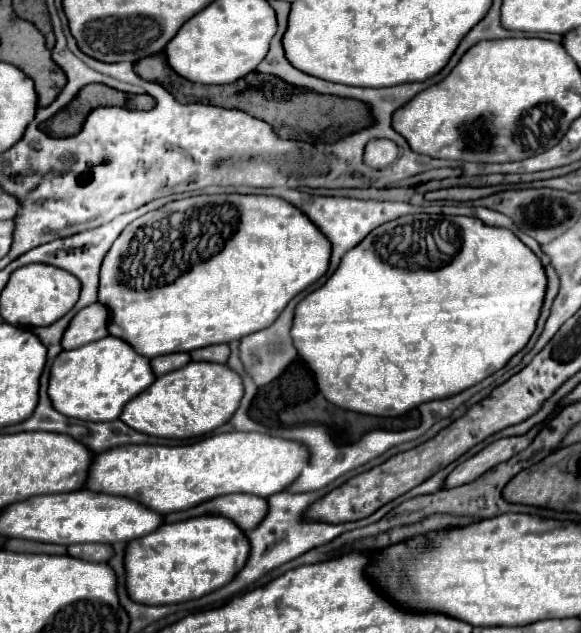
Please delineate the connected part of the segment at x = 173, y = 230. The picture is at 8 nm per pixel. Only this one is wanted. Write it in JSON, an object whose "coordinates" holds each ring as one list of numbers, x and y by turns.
{"coordinates":[[198,195,188,197,180,201,166,203,164,207,150,211,136,221,132,221,114,241,114,245,108,249,102,267,100,267,100,287,98,287,98,303,102,303,108,309,108,335,118,337,132,345,132,349,148,359,168,353,186,351,218,345,218,343,230,343,234,339,246,337,248,333,254,333,256,329,264,329,276,321,276,317,282,313,282,309,288,305,292,297,296,297,300,291,310,287,314,281,318,281,328,271,328,239,300,213,296,207,288,205,280,197,268,197,268,195]]}

